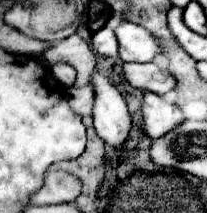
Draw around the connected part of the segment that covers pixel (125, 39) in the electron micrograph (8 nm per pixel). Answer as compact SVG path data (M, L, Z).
M121 22L115 28L115 36L119 42L119 58L123 62L151 62L161 52L157 40L139 24Z

